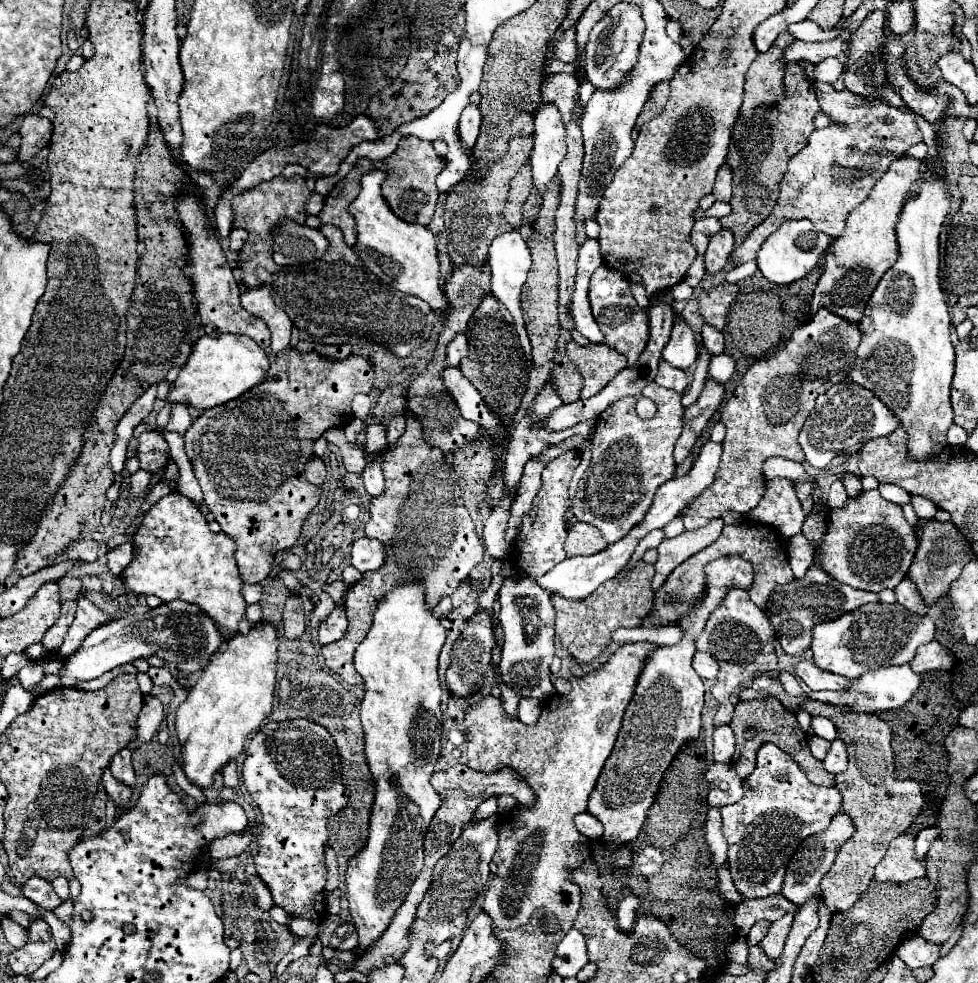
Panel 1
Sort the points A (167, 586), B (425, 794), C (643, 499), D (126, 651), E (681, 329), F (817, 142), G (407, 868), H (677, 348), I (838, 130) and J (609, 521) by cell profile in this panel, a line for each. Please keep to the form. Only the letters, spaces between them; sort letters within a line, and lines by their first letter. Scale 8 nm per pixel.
A
B G
C J
D
E H
F I

